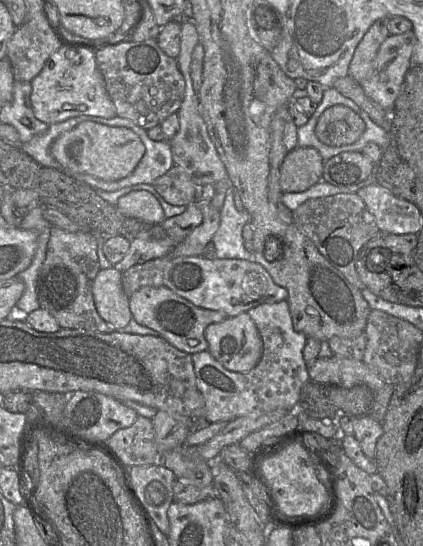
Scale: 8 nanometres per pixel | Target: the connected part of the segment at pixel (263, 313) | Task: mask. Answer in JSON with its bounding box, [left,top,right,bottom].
[191,301,310,423]

